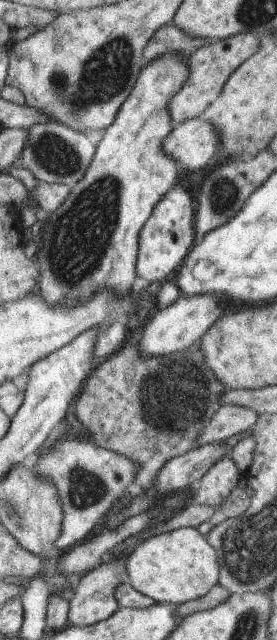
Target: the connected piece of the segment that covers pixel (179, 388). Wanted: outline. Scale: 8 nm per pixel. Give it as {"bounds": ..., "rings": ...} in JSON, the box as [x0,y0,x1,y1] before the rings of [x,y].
{"bounds":[76,344,226,488],"rings":[[[130,344],[128,348],[124,346],[116,356],[96,368],[78,398],[76,416],[82,426],[92,434],[92,438],[96,438],[98,446],[134,458],[138,464],[142,462],[144,470],[138,474],[136,486],[148,488],[168,462],[186,456],[196,448],[198,436],[204,432],[204,428],[208,428],[210,420],[222,408],[220,396],[226,392],[226,386],[204,362],[200,346],[194,346],[186,352],[178,352],[164,360],[142,360],[138,352],[140,348],[134,344]]]}

